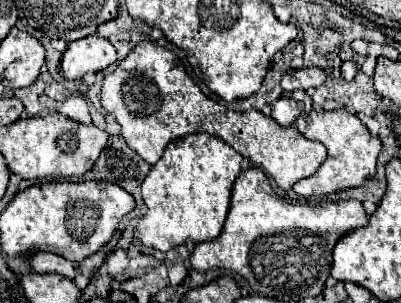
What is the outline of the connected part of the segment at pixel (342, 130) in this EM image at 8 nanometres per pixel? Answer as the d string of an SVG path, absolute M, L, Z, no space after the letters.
M336 109L336 111L310 111L304 113L296 119L296 129L306 137L320 141L328 149L326 161L318 167L318 171L302 181L298 181L292 189L300 197L312 197L312 195L328 195L336 193L340 189L348 187L358 187L366 179L374 177L376 173L376 159L382 149L380 137L374 137L368 127L352 113L346 109Z

